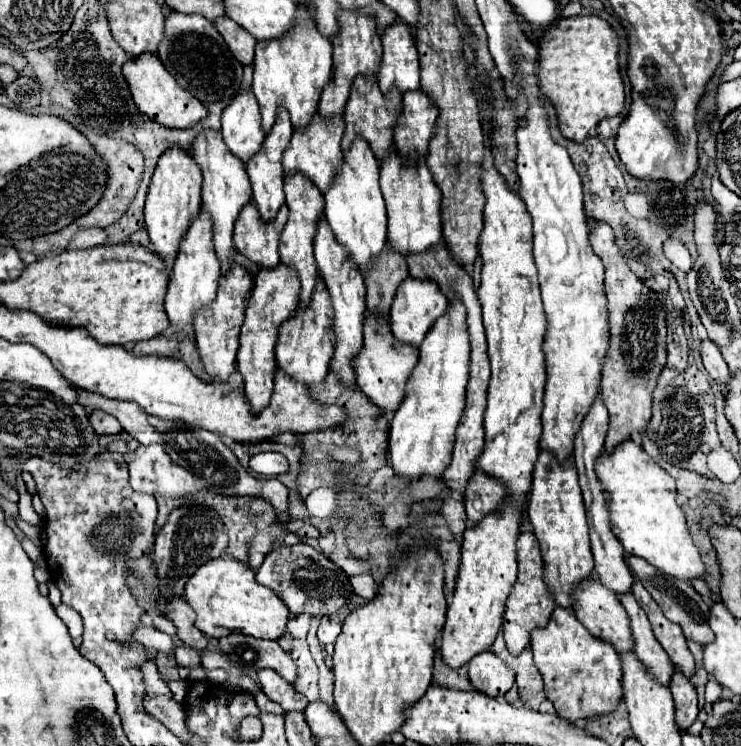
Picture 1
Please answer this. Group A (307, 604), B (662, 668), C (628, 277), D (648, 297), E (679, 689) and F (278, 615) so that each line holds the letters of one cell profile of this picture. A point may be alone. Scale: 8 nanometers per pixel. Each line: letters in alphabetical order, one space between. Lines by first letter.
A
B
C D
E
F

